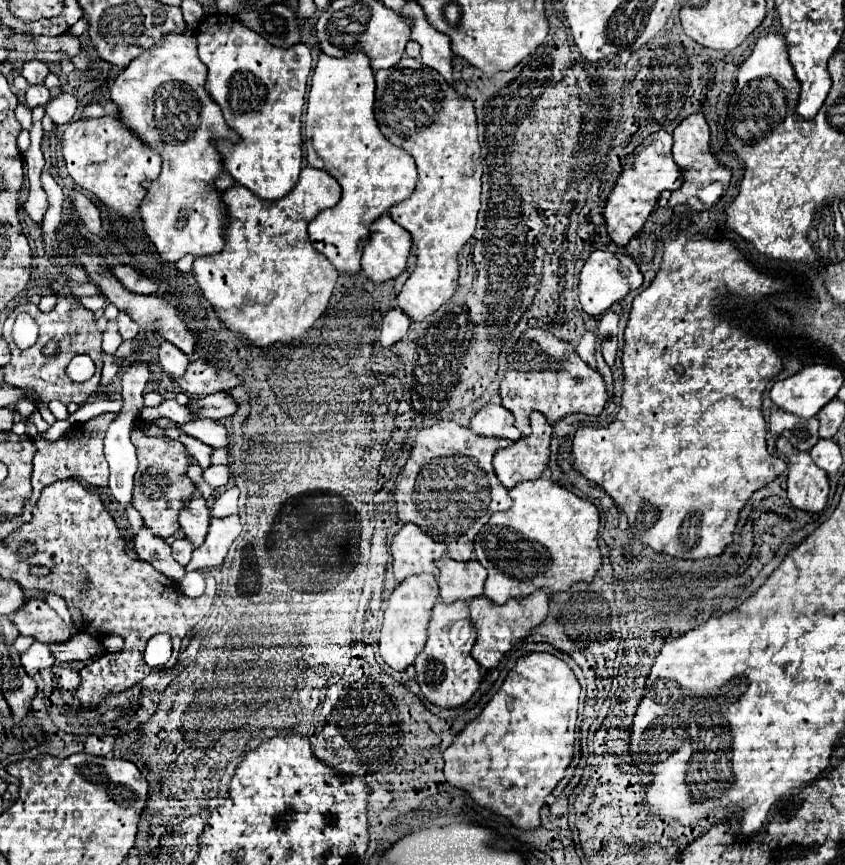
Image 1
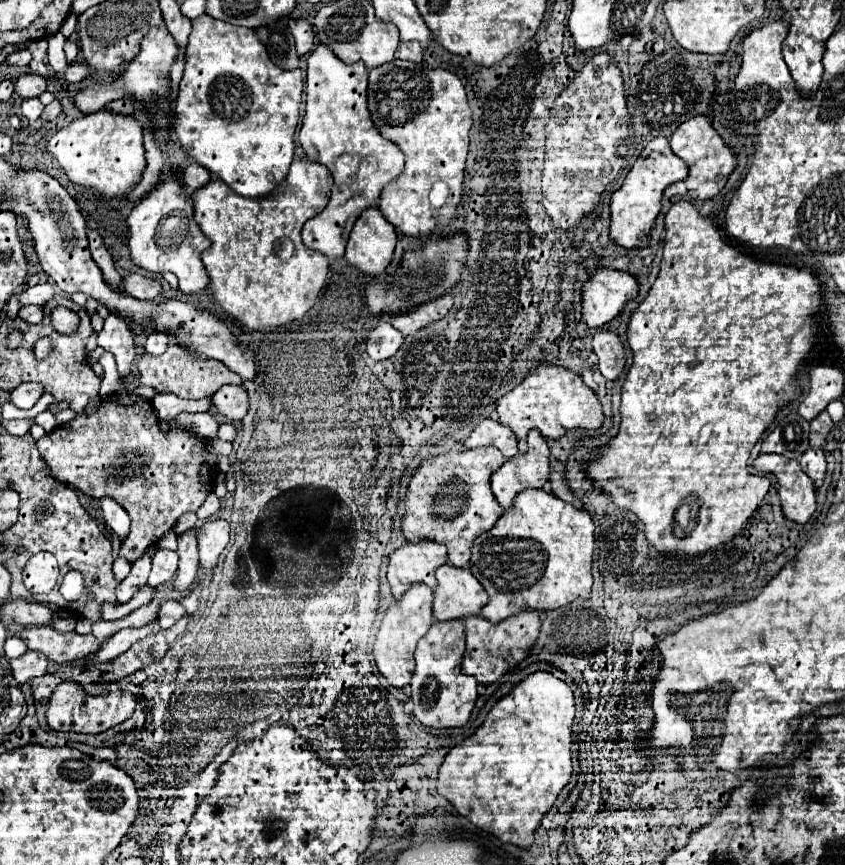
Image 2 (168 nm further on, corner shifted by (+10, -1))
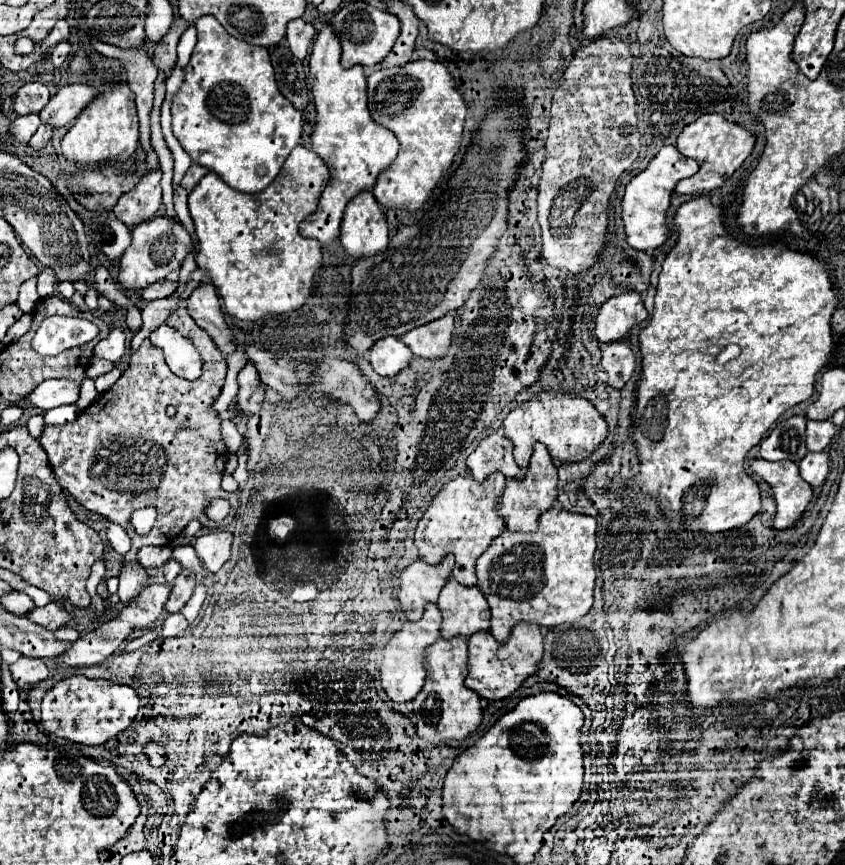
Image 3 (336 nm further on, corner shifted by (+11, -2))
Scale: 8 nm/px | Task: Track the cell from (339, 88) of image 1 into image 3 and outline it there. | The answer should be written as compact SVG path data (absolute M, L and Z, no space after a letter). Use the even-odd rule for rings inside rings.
M325 26L313 44L309 60L309 80L311 94L315 102L315 124L311 132L311 148L325 160L331 170L331 180L321 194L319 208L313 216L305 218L299 226L301 236L315 238L321 246L331 244L341 234L341 220L347 204L361 192L373 190L379 174L391 166L397 158L399 142L385 130L375 124L367 110L367 76L363 66L353 66L349 70L339 64L341 46L337 36L329 26Z

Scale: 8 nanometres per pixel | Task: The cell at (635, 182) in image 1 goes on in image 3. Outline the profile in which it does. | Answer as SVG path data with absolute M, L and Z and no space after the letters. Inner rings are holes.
M663 146L657 152L657 156L647 164L647 168L637 176L633 176L621 200L621 220L625 224L625 236L631 248L643 252L655 250L667 240L669 230L665 224L665 212L671 204L671 194L675 190L675 184L683 178L697 174L697 170L699 164L693 158L685 158L675 146Z

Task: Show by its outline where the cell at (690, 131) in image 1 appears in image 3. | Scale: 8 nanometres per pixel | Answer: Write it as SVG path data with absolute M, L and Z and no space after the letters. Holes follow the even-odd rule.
M703 114L693 124L685 126L677 138L677 150L699 162L699 172L687 180L681 180L675 188L677 194L707 194L721 188L723 182L745 162L755 144L755 136L741 126L727 122L721 114Z

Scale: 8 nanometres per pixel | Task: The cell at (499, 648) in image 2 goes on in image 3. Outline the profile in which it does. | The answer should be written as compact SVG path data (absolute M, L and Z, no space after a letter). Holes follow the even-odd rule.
M529 622L515 624L505 644L497 642L489 632L475 632L469 638L469 660L467 660L469 674L465 678L465 686L469 686L487 700L507 698L521 686L521 682L527 676L537 672L541 656L543 656L543 634L537 624Z

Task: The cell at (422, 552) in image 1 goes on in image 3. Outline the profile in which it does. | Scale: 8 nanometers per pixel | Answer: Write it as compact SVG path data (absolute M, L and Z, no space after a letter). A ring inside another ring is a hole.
M447 554L439 564L427 564L419 558L399 572L397 598L407 620L421 618L425 602L437 602L453 566L455 558Z

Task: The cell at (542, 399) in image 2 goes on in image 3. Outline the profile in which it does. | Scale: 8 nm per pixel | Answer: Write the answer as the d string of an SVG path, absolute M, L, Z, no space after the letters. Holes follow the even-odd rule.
M543 390L535 394L531 400L521 402L517 408L513 408L503 418L503 430L505 436L511 438L515 444L513 456L519 462L521 468L527 468L531 458L531 446L533 442L543 442L555 460L555 464L571 460L583 460L589 452L593 452L607 436L607 422L597 412L597 408L581 398L575 392L561 392L561 390Z

